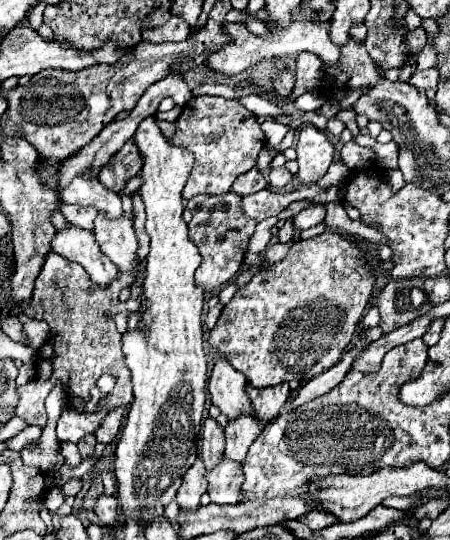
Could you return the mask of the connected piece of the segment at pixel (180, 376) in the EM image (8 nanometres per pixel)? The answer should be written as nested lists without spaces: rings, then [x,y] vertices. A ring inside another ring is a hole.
[[[157,130],[135,132],[135,144],[143,156],[143,186],[139,190],[141,200],[147,206],[147,234],[151,238],[151,250],[147,254],[147,278],[143,284],[147,314],[147,330],[127,330],[123,334],[123,354],[125,362],[133,374],[133,402],[129,406],[127,422],[123,426],[119,444],[115,448],[115,476],[117,476],[117,500],[125,516],[143,518],[163,514],[163,504],[175,498],[183,474],[197,460],[197,438],[201,430],[201,414],[207,400],[207,358],[203,352],[203,332],[201,332],[201,312],[205,294],[195,286],[195,270],[201,264],[201,254],[197,246],[187,238],[187,224],[183,222],[183,198],[181,190],[189,178],[195,164],[191,152],[171,146],[165,136]]]

